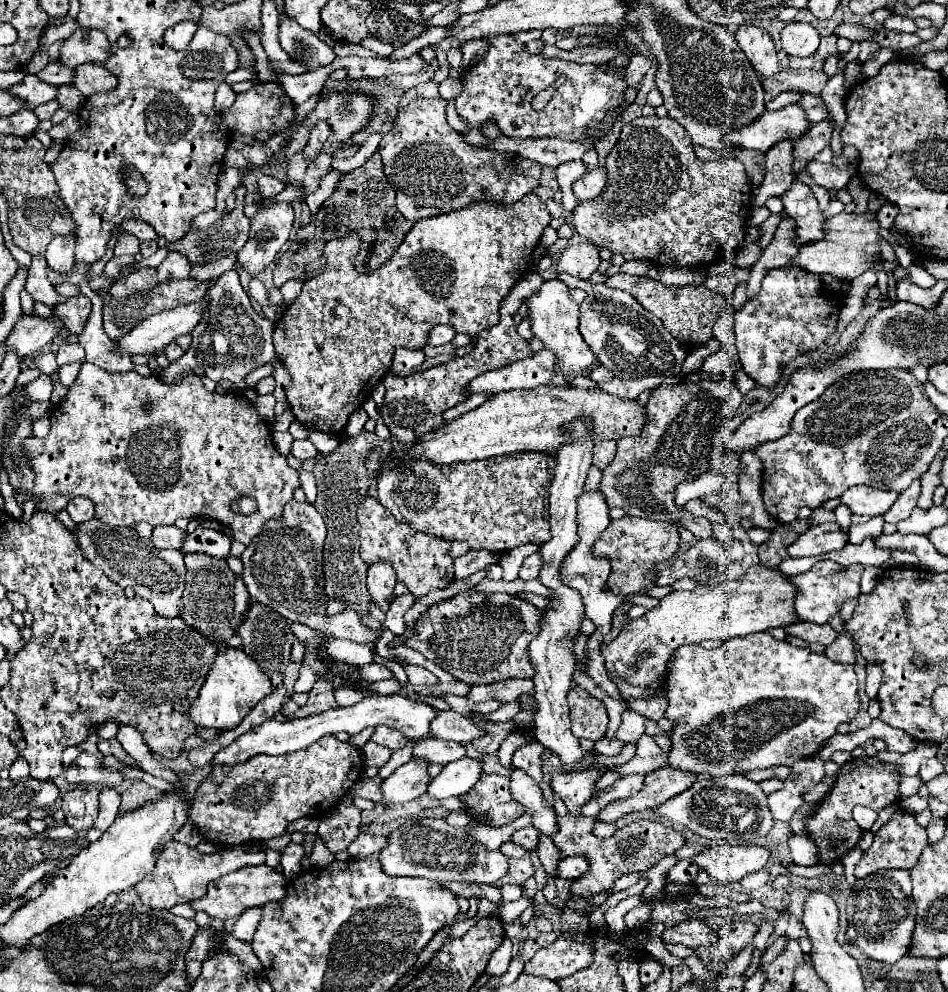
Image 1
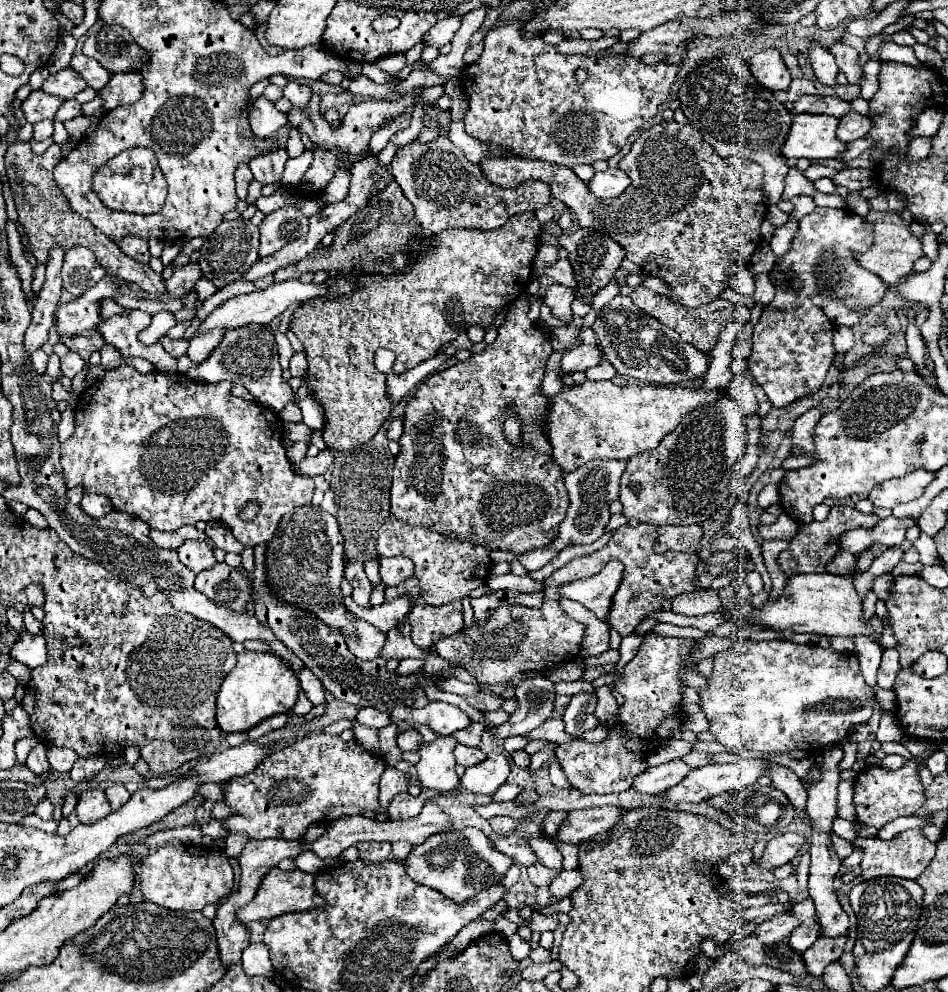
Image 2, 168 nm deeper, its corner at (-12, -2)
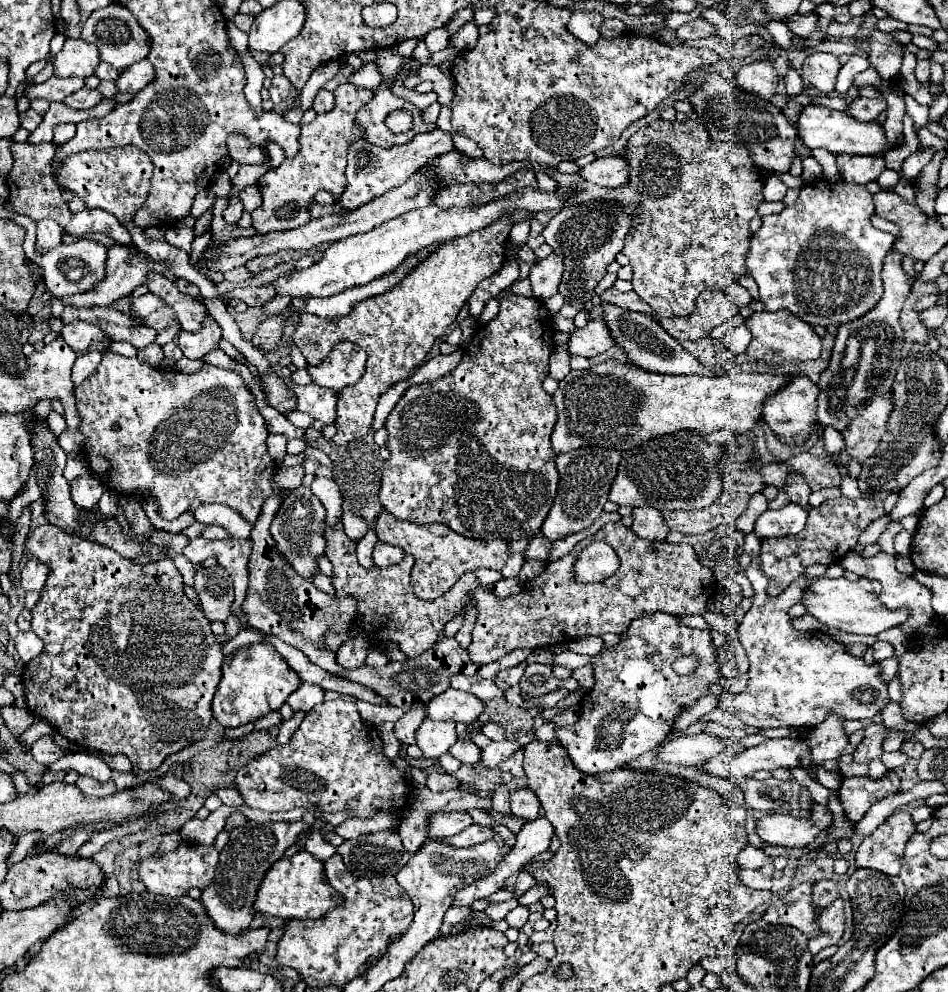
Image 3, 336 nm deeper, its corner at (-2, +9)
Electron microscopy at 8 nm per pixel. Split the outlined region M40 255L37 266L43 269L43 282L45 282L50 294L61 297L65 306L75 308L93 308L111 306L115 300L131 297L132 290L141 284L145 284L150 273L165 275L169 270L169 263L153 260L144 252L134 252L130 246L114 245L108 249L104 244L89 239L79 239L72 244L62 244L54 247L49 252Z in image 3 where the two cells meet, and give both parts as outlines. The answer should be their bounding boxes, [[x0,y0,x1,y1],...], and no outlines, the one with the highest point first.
[[37,239,108,297],[61,245,169,308]]

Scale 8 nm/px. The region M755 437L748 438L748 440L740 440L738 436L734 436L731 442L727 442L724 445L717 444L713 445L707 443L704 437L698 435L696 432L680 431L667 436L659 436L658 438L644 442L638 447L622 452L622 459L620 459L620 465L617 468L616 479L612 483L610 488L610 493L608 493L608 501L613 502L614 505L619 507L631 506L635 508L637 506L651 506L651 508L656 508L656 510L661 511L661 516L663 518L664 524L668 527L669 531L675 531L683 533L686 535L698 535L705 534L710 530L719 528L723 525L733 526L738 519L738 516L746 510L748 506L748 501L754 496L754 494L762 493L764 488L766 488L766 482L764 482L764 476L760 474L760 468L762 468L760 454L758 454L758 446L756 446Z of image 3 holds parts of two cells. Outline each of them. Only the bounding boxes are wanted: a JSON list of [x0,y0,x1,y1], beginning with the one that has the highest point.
[[608,431,721,511],[661,436,766,535]]

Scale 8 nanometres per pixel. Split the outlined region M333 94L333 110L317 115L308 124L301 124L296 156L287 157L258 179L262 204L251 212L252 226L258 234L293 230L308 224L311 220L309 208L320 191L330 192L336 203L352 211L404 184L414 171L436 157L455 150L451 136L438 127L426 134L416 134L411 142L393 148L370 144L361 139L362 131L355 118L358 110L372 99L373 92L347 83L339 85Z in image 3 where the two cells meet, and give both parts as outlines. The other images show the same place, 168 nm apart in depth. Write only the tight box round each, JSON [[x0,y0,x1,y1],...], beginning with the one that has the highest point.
[[251,83,373,234],[339,128,455,211]]

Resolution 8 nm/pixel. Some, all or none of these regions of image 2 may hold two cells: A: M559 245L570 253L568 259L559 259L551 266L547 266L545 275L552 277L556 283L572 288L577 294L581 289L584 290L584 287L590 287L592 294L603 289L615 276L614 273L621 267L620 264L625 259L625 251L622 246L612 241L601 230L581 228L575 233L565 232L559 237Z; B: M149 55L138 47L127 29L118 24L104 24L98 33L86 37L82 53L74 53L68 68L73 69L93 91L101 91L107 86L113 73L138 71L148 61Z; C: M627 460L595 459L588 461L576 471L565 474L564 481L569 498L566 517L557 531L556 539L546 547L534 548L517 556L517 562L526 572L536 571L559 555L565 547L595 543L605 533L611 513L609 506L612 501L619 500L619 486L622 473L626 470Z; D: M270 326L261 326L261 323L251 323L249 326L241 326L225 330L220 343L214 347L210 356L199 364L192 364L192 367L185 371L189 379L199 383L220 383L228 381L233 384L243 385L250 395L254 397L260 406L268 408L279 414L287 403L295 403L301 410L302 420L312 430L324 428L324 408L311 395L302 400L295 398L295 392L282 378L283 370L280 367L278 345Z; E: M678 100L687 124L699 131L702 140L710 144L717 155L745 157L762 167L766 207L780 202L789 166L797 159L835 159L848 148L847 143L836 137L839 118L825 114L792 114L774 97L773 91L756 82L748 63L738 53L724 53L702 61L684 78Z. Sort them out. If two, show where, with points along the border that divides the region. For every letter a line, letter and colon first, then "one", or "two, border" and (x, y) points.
A: two, border (567, 259), (571, 265), (573, 277), (580, 289)
B: two, border (81, 53), (94, 58), (110, 74)
C: one
D: one
E: two, border (793, 114), (785, 138), (778, 148), (778, 151), (790, 164)

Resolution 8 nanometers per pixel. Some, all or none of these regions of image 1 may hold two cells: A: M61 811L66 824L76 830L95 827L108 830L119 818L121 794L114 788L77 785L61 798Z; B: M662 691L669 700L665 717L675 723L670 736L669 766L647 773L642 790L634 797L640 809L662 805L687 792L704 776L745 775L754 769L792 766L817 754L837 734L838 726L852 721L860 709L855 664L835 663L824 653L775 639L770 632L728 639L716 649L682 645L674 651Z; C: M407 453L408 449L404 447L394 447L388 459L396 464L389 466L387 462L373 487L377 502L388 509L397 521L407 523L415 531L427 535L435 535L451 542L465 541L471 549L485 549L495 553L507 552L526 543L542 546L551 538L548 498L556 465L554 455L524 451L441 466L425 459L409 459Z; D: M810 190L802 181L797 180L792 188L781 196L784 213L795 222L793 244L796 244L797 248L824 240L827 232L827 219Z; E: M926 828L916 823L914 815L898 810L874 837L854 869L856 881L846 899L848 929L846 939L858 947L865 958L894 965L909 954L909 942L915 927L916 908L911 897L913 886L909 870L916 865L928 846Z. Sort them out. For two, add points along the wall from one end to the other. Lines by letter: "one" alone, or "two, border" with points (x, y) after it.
A: two, border (98, 787), (98, 812), (93, 825)
B: two, border (669, 766), (693, 770), (699, 777)
C: one
D: one
E: two, border (908, 870), (902, 868), (881, 868), (876, 872), (856, 878)

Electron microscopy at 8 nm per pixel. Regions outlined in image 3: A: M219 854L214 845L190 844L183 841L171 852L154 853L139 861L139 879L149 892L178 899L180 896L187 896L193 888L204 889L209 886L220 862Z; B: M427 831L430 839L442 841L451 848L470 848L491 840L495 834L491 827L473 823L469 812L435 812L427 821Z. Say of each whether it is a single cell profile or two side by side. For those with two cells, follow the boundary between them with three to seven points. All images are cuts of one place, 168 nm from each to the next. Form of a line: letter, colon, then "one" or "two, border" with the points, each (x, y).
A: one
B: two, border (473, 823), (456, 834), (440, 840)

